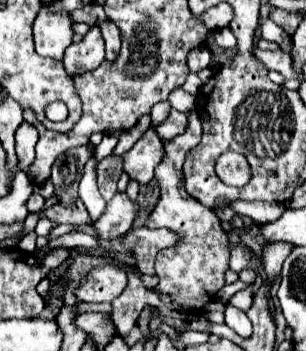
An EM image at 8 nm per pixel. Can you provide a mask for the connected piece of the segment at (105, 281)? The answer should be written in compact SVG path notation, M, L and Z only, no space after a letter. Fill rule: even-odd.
M111 263L105 267L97 267L83 279L81 289L75 293L79 301L89 301L89 303L103 303L103 301L115 301L123 289L127 287L127 273L119 265Z

